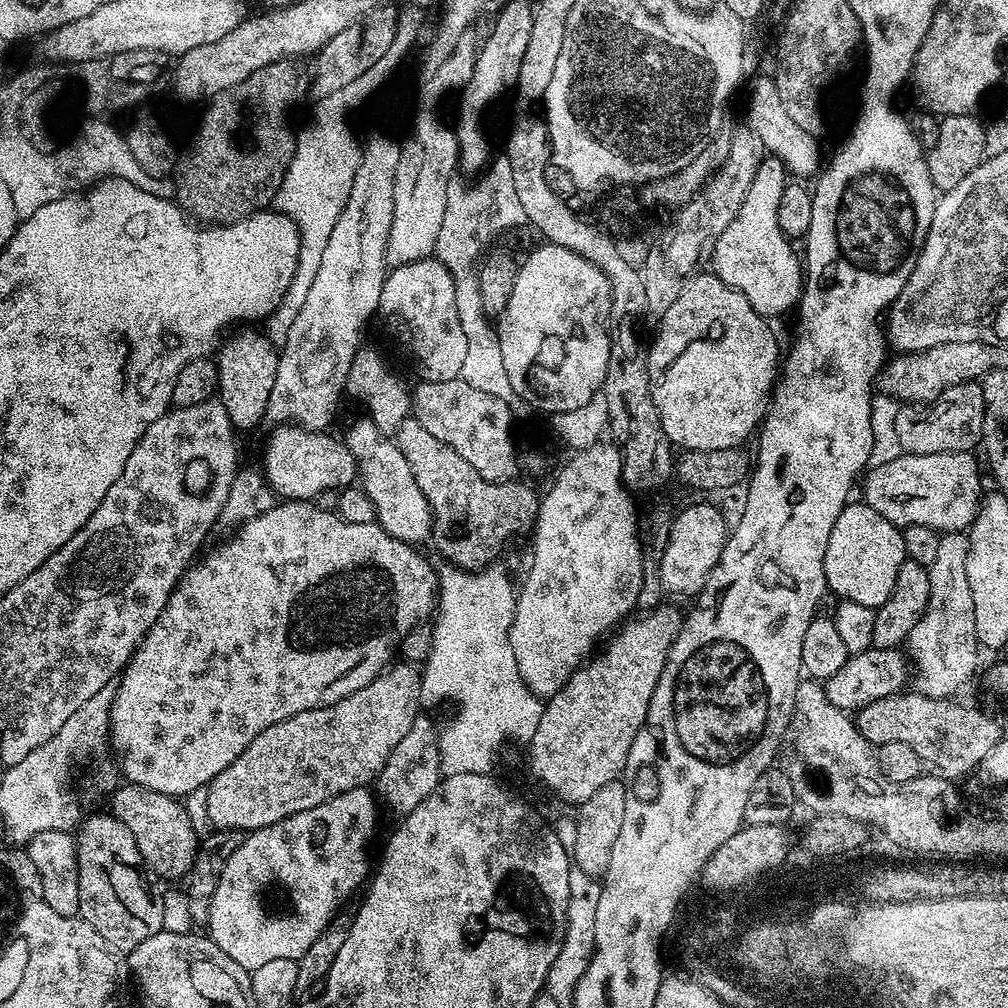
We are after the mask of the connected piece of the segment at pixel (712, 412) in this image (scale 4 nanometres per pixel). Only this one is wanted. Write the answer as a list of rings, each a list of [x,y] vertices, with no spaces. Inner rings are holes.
[[[697,274],[684,285],[682,294],[678,294],[678,300],[670,306],[670,310],[666,310],[664,316],[659,317],[660,333],[656,336],[656,341],[652,344],[646,356],[648,366],[649,390],[653,398],[653,404],[657,407],[660,415],[660,422],[664,428],[664,432],[669,441],[673,445],[681,444],[680,448],[684,450],[692,449],[694,451],[712,451],[725,450],[727,447],[739,448],[744,444],[743,440],[748,435],[757,431],[758,425],[763,421],[770,403],[770,393],[773,391],[774,385],[778,380],[778,361],[781,359],[782,352],[776,349],[776,336],[768,329],[769,321],[763,316],[759,316],[754,310],[754,306],[750,306],[750,302],[746,302],[746,298],[738,290],[734,290],[730,286],[726,286],[726,282],[722,282],[714,274]]]

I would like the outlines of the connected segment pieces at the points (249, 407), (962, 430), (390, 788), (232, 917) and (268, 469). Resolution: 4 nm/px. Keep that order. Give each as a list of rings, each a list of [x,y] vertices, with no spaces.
[[[240,332],[219,345],[215,357],[218,370],[218,398],[230,418],[233,429],[252,428],[264,420],[264,411],[270,402],[270,390],[274,390],[274,374],[278,374],[280,357],[278,350],[260,332]]]
[[[965,382],[950,386],[927,404],[901,403],[894,418],[900,448],[907,455],[972,452],[983,441],[986,431],[984,395],[979,383]]]
[[[413,719],[410,730],[406,730],[402,742],[394,746],[374,781],[374,792],[379,803],[383,807],[385,804],[396,818],[408,816],[410,810],[414,810],[414,806],[418,806],[422,798],[429,796],[442,779],[440,755],[435,747],[428,748],[428,724],[420,719]]]
[[[361,786],[322,802],[322,806],[314,806],[310,810],[302,810],[290,818],[282,818],[282,822],[274,822],[265,828],[249,831],[241,839],[238,850],[234,850],[234,854],[230,854],[230,862],[226,862],[226,870],[222,870],[222,878],[218,882],[218,890],[214,890],[214,898],[210,902],[210,914],[208,915],[206,925],[207,935],[248,974],[257,970],[258,966],[263,966],[266,962],[275,959],[300,960],[302,954],[306,954],[306,950],[310,950],[310,945],[314,942],[314,938],[318,938],[324,932],[324,929],[332,923],[334,917],[339,913],[336,911],[339,910],[340,903],[360,883],[362,883],[361,885],[365,883],[366,877],[370,872],[370,864],[368,868],[368,843],[371,842],[372,835],[376,832],[376,808],[378,809],[377,797],[367,787]]]
[[[278,424],[271,431],[264,448],[262,475],[277,497],[308,502],[327,488],[343,490],[357,479],[356,459],[343,439],[335,440],[327,431],[301,428],[299,424]]]

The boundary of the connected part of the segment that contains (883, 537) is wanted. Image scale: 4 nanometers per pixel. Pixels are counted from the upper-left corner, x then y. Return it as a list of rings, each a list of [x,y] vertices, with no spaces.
[[[849,502],[842,514],[838,514],[838,522],[834,522],[834,530],[830,530],[830,542],[826,542],[824,569],[828,588],[836,591],[840,600],[880,608],[886,598],[890,598],[894,582],[898,582],[898,570],[904,559],[903,531],[870,505]]]

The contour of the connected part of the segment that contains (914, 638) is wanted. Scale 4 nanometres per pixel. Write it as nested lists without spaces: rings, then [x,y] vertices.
[[[944,532],[941,535],[938,558],[927,565],[930,578],[928,605],[906,641],[907,655],[914,665],[915,691],[935,700],[955,697],[955,692],[976,672],[978,641],[974,630],[974,598],[966,578],[967,557],[968,538],[964,532]]]

